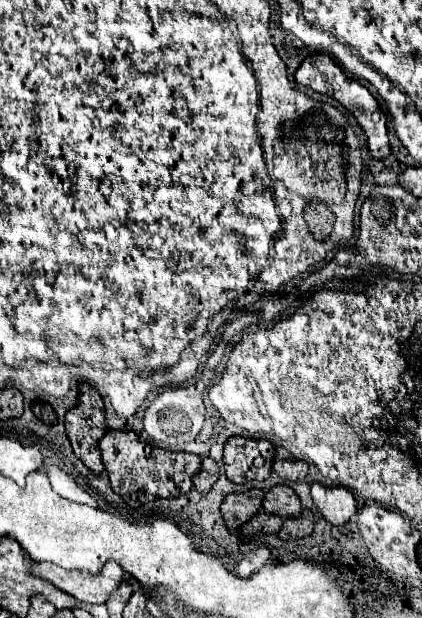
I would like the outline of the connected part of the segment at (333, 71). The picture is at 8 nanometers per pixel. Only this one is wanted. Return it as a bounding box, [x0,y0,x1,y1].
[296,54,390,158]

